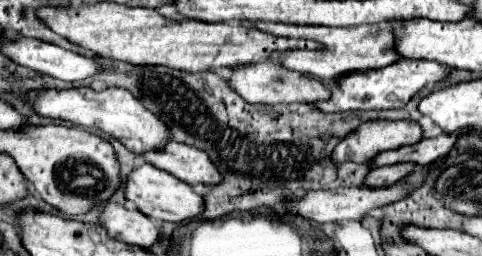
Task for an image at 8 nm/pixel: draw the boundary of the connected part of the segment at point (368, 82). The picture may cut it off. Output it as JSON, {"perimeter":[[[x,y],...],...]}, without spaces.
{"perimeter":[[[400,60],[400,64],[390,64],[388,68],[380,68],[380,72],[356,72],[356,76],[344,76],[344,80],[332,82],[328,80],[328,84],[332,84],[332,88],[336,88],[336,92],[332,92],[332,100],[326,100],[324,104],[316,104],[318,108],[324,108],[324,112],[344,112],[344,110],[388,110],[388,108],[404,108],[412,96],[416,96],[426,84],[438,84],[444,82],[450,76],[452,68],[438,64],[438,62],[430,62],[430,60]]]}

